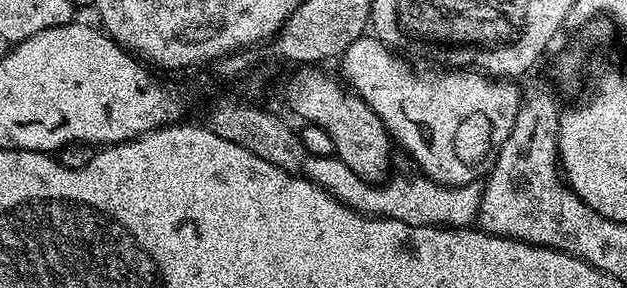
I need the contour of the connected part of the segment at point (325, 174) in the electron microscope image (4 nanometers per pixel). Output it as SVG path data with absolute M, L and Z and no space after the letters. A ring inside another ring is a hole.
M305 155L303 175L325 188L338 202L342 202L355 212L364 216L381 216L387 220L406 222L410 226L430 226L431 228L467 228L477 219L480 210L479 183L449 186L428 179L423 174L416 174L411 180L408 176L396 176L385 179L379 184L371 184L368 180L358 178L346 162L336 155L309 156Z

